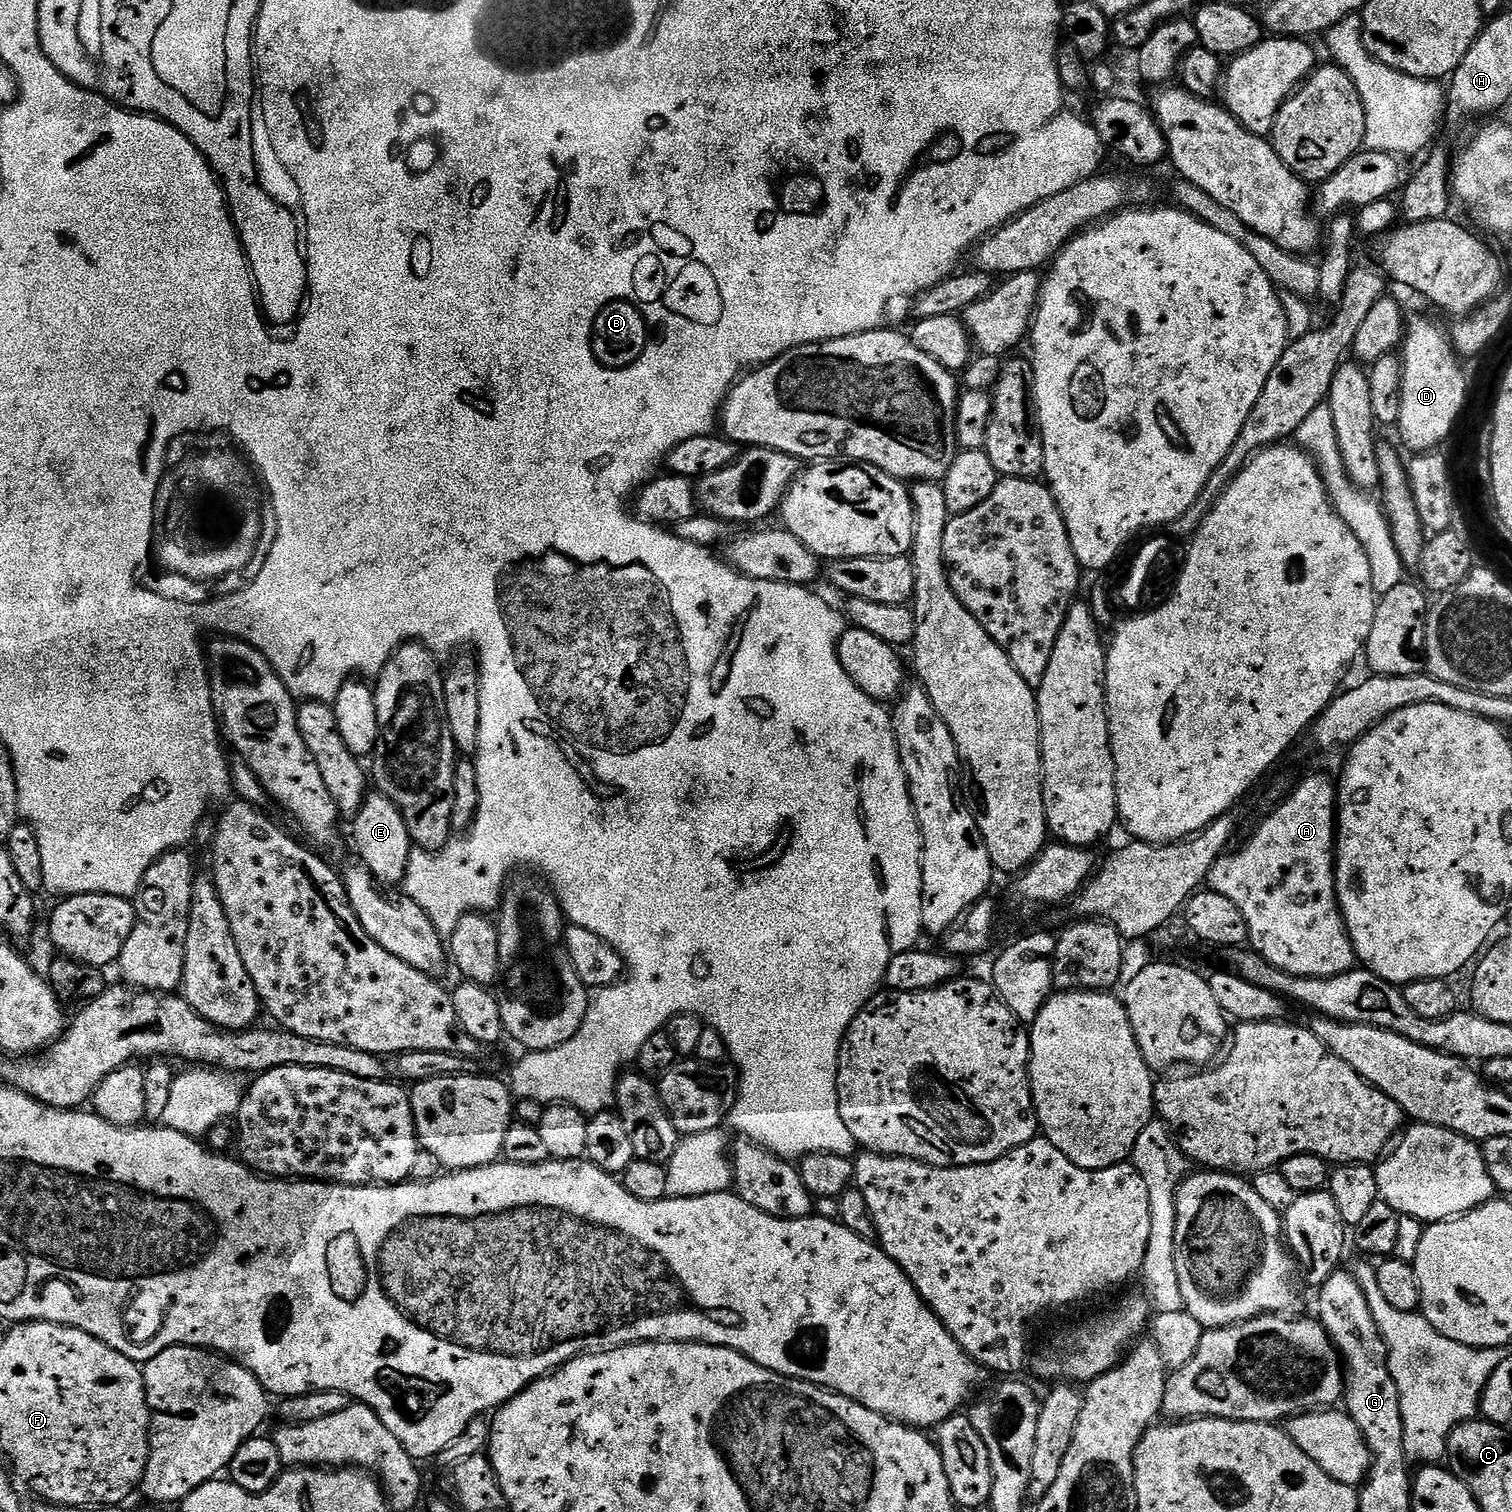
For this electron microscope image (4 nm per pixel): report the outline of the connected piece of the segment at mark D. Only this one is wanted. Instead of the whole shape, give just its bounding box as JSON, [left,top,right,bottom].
[1398,316,1464,454]

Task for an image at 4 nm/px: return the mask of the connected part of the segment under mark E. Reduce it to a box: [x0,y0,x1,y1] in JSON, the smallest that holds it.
[351,790,414,885]

